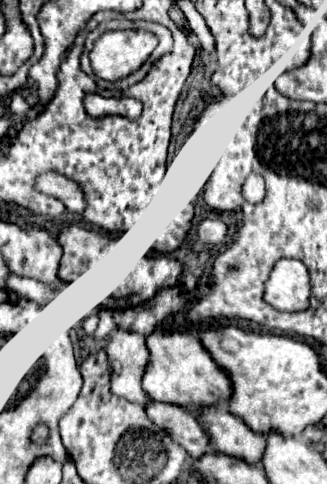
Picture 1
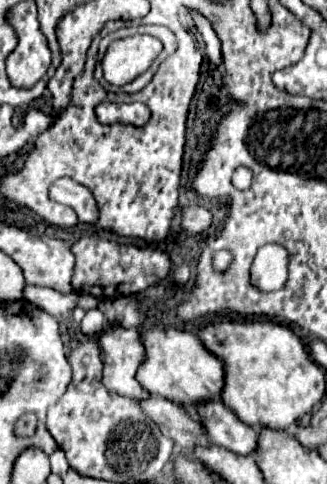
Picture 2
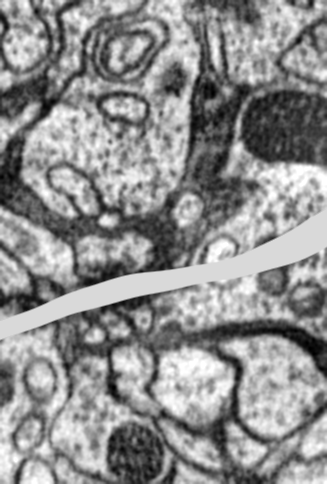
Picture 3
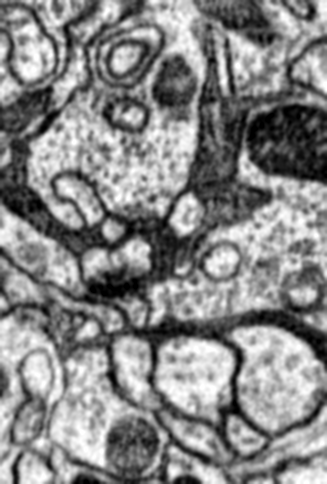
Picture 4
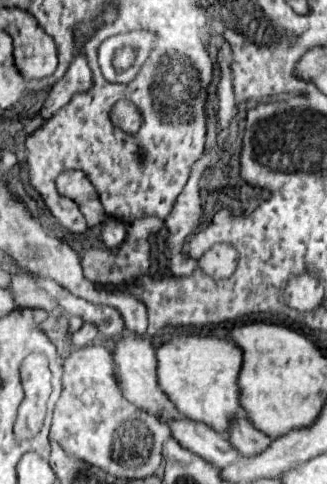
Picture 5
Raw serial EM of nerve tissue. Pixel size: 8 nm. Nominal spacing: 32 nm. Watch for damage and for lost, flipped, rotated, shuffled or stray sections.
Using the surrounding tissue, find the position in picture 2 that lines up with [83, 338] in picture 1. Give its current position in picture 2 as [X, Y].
[71, 328]

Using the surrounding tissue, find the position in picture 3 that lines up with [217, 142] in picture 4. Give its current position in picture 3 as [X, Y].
[214, 134]

